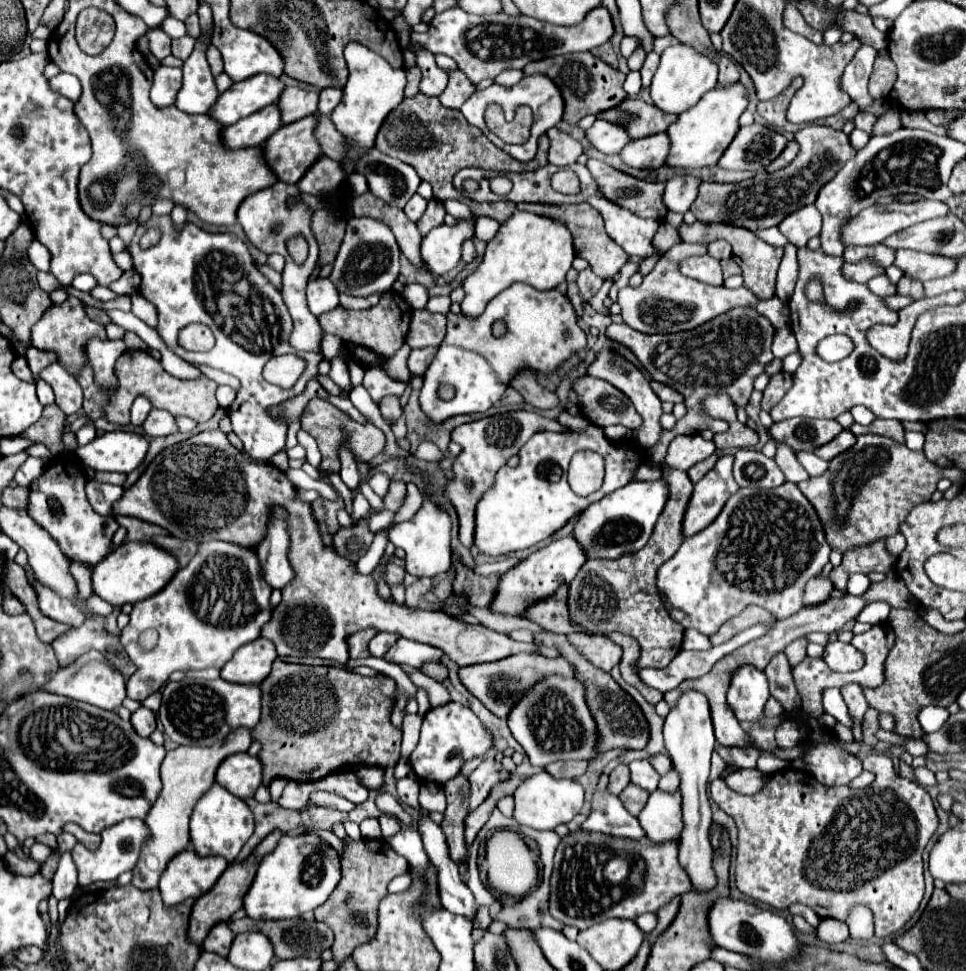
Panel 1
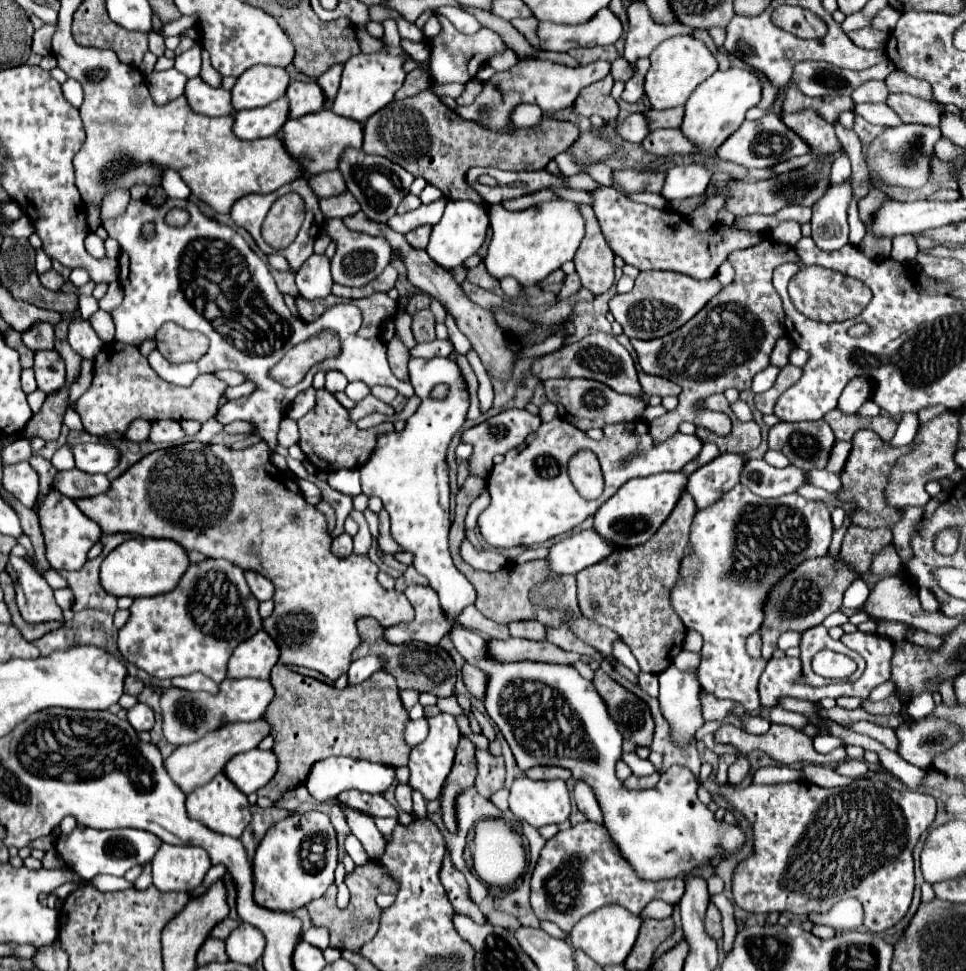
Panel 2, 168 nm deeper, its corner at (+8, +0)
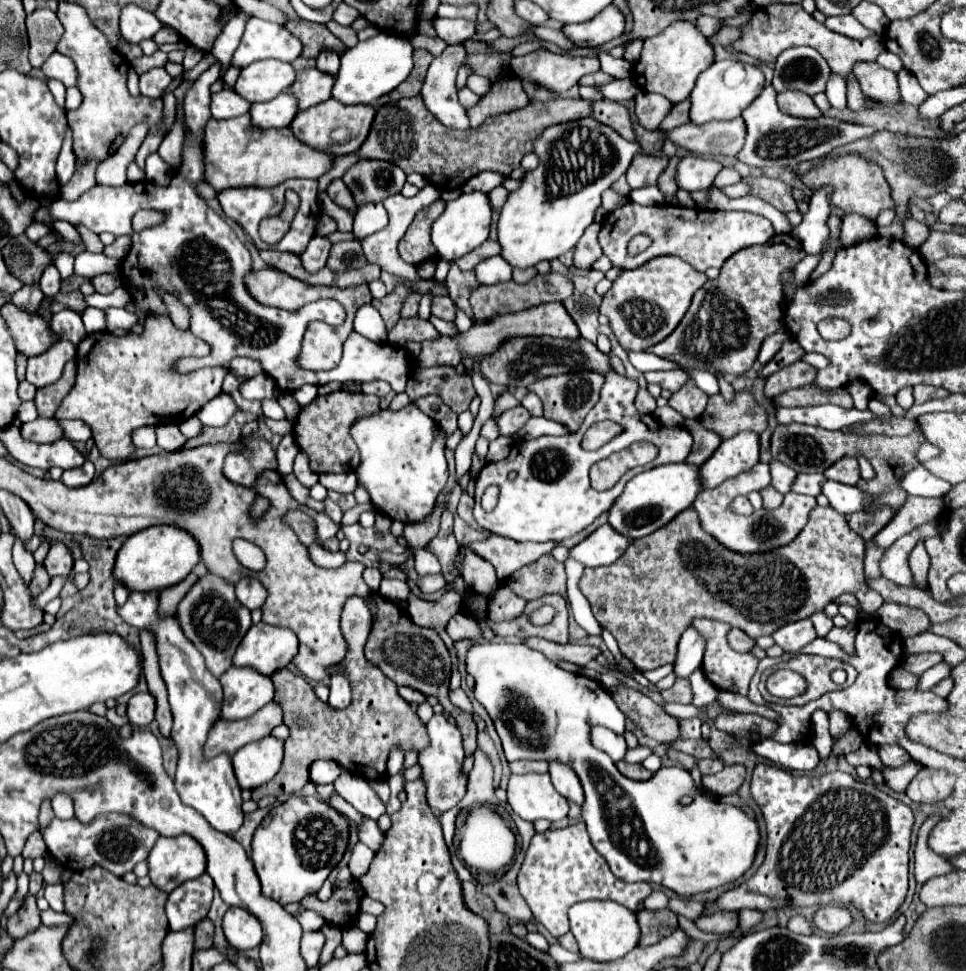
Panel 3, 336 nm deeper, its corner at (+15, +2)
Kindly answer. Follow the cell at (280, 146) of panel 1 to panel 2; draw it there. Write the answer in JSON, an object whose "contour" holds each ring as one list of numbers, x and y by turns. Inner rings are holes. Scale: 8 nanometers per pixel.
{"contour":[[323,108,319,112,313,112,313,114,301,116,301,118,289,118,283,126,283,142,285,142,285,148,291,152,291,156,297,158,299,162,303,162,307,176,313,176,319,172,337,170,343,150,361,148,363,124,355,122,351,118,343,118,329,108]]}

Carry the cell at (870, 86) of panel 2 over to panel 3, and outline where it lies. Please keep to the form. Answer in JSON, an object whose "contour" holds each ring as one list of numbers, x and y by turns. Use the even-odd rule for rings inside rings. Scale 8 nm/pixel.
{"contour":[[770,4,758,8,750,16,750,20,740,26,740,38,734,40,730,46,732,50,744,52,762,62,776,62,776,56,792,46,812,46,826,58,832,72,840,74,846,80,848,74,852,74,854,64,876,62,878,54,884,50,884,40,880,36,872,36,868,40,848,40,820,24,812,14,802,8,802,4]]}

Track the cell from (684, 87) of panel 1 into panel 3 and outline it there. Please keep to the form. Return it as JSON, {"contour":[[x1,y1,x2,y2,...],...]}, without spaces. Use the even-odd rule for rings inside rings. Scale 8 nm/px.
{"contour":[[674,22,658,36,646,38,642,56,634,64,634,82,644,92,654,92,670,102,682,102,690,96,694,82,702,70,714,62,714,50,692,22]]}

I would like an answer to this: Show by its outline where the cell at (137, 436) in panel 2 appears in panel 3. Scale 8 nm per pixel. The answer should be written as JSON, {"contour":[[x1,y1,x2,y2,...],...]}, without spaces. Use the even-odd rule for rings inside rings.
{"contour":[[142,426,132,432,132,442,136,448,154,448,156,446,156,434,152,426]]}

